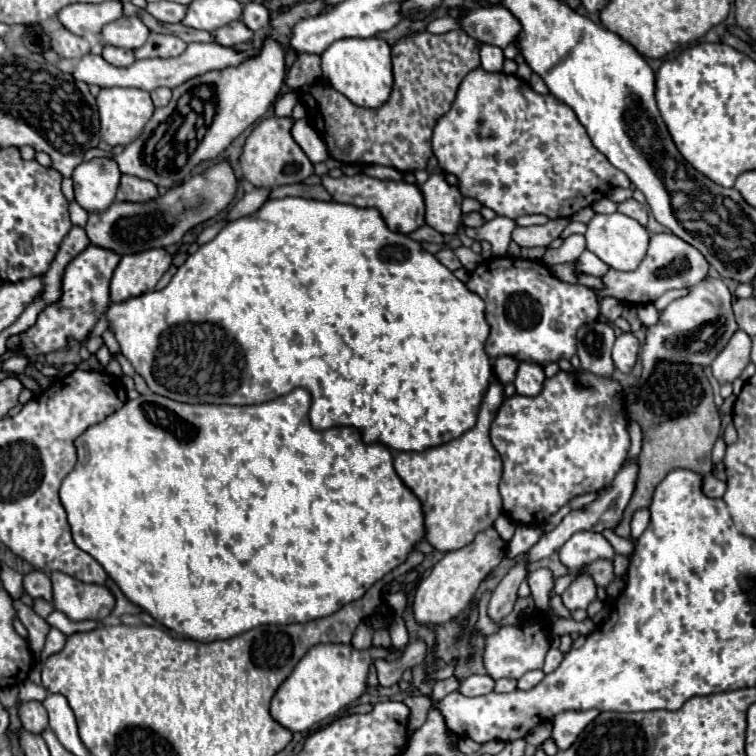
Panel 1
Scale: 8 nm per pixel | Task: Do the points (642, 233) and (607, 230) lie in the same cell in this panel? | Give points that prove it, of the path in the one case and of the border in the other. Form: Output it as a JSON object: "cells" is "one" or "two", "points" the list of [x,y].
{"cells":"one","points":[[625,234]]}

